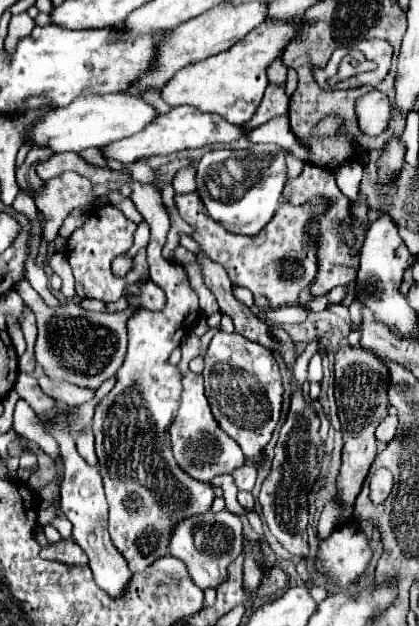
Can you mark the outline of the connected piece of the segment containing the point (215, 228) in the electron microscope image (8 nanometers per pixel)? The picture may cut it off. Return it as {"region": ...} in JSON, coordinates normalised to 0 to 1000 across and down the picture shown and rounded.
{"region":[[[468,305],[415,312],[415,324],[430,347],[463,363],[458,380],[508,417],[535,425],[558,455],[587,458],[606,468],[606,484],[621,494],[659,494],[659,487],[702,487],[711,481],[716,465],[726,465],[749,449],[754,385],[749,379],[740,379],[740,363],[754,350],[754,340],[773,340],[773,321],[749,321],[745,327],[716,331],[673,327],[649,347],[649,353],[611,379],[554,374],[525,356],[506,353]]]}

